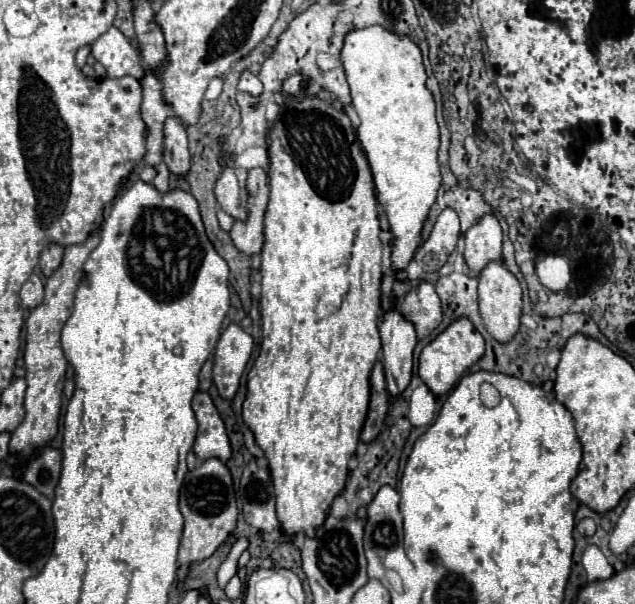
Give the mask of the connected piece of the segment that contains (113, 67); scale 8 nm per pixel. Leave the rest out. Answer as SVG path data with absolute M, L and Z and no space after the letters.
M110 27L104 35L98 37L98 41L92 45L92 55L106 67L108 77L132 75L142 79L146 73L136 49L116 27Z

